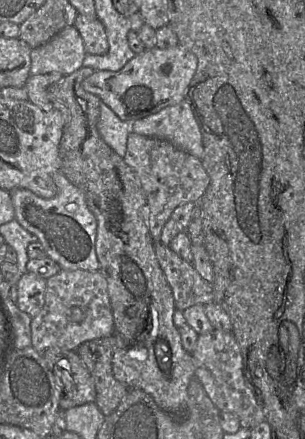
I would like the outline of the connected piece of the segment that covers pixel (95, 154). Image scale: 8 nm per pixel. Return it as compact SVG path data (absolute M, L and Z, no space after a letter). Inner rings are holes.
M83 66L69 75L64 75L63 80L48 88L48 92L69 110L69 120L64 127L58 150L60 172L84 193L87 205L96 218L96 254L99 271L107 281L115 333L126 340L133 340L132 344L126 344L114 351L113 375L128 389L140 389L150 395L158 407L167 413L185 410L187 389L195 378L194 361L192 355L183 348L179 328L173 323L176 310L174 297L155 254L154 240L147 225L147 199L139 177L123 158L104 142L97 130L102 101L83 88L83 81L94 72L94 69Z

